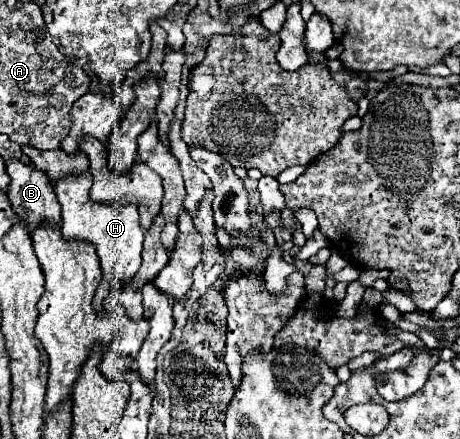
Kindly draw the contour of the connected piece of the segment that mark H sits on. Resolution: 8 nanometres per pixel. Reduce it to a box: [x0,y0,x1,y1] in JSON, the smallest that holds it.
[55,171,143,313]

